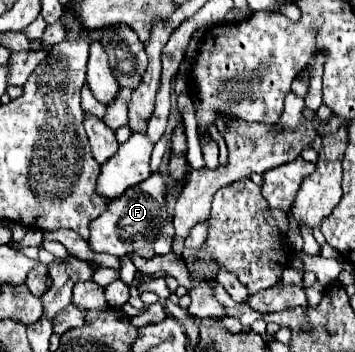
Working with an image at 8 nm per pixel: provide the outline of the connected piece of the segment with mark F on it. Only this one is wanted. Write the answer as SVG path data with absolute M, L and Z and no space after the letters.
M152 172L152 176L124 192L124 196L114 198L106 212L100 214L90 224L90 238L88 244L94 252L106 252L112 256L124 256L128 252L136 252L156 240L160 228L168 220L166 210L166 182L162 172Z

